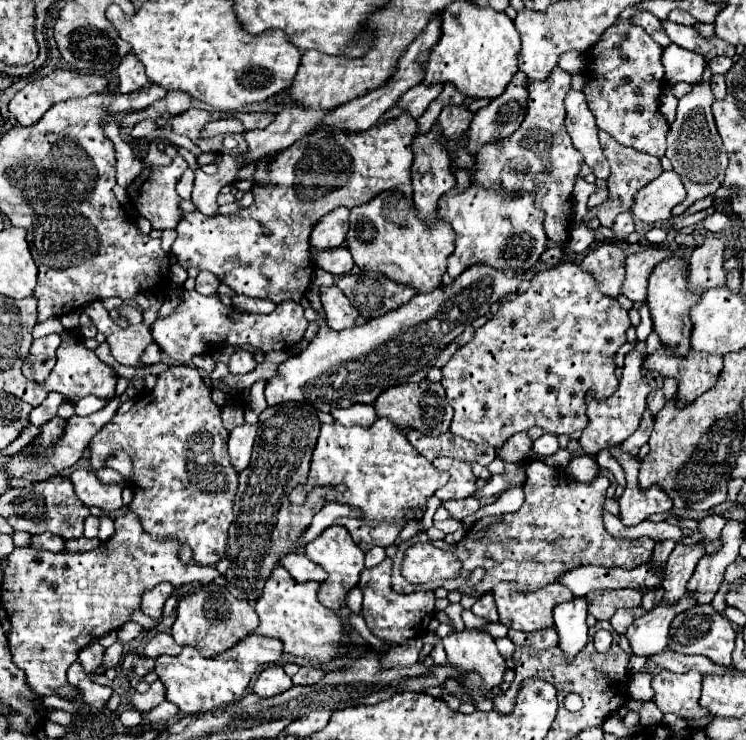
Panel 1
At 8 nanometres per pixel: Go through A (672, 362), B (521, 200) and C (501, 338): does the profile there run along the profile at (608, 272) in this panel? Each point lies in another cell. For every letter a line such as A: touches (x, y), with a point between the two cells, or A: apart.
A: apart
B: apart
C: touches (596, 280)

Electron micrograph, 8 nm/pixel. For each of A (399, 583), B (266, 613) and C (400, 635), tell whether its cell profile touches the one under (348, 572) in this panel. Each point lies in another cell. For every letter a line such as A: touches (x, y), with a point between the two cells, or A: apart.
A: apart
B: touches (320, 601)
C: touches (359, 576)

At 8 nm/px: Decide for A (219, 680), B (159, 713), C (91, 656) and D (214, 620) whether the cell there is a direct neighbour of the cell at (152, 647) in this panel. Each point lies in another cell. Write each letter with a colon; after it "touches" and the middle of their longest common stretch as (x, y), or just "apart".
A: touches (170, 654)
B: apart
C: apart
D: touches (174, 639)

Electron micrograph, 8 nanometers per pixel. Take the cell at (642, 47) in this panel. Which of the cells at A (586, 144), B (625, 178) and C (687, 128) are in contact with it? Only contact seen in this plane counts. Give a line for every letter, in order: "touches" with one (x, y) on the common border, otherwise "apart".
A: touches (590, 110)
B: touches (628, 145)
C: touches (666, 139)

